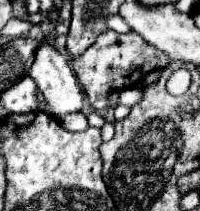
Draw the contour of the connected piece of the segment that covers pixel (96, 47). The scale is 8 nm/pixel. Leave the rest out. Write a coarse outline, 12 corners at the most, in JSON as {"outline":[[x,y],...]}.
{"outline":[[108,30],[72,60],[92,108],[136,86],[168,56]]}

